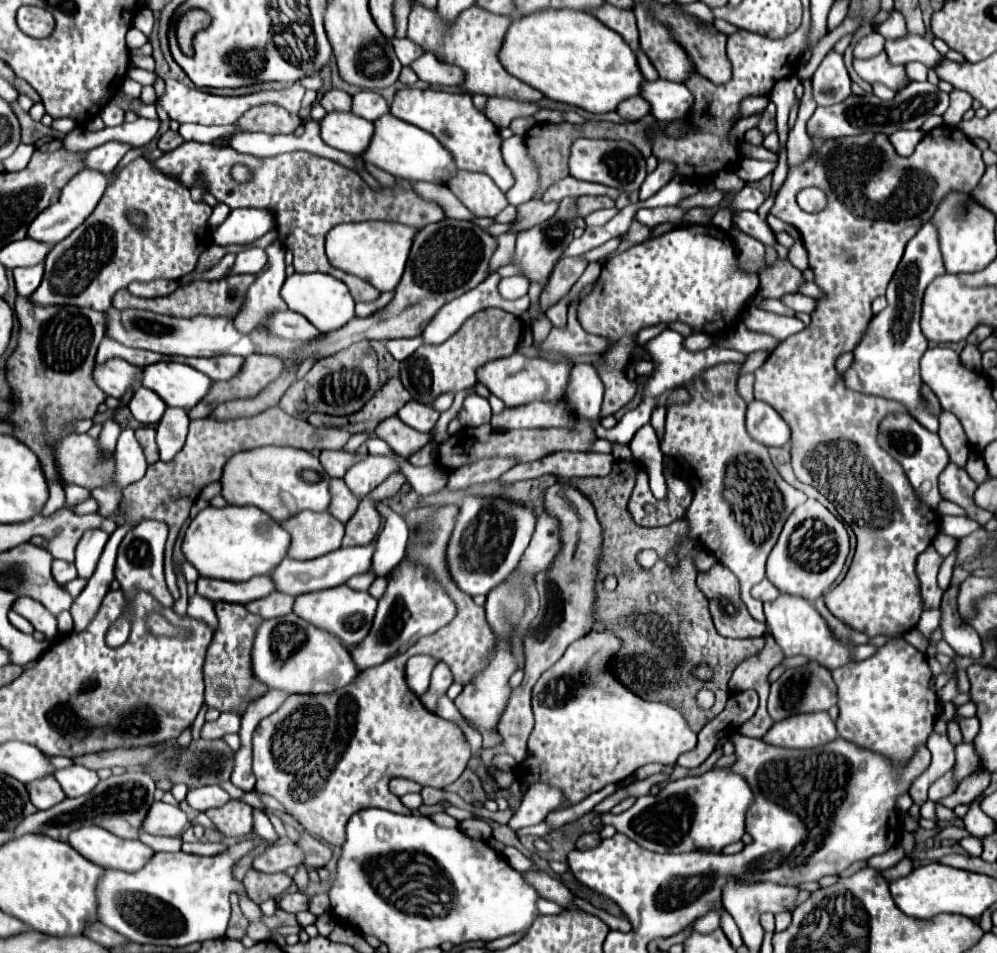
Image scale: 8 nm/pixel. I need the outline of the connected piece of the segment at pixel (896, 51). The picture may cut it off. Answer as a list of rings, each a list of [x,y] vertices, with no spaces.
[[[908,35],[904,39],[886,41],[886,53],[888,53],[888,61],[894,65],[920,61],[926,67],[934,69],[934,65],[940,65],[944,61],[944,55],[940,55],[930,43],[930,39],[922,35]]]

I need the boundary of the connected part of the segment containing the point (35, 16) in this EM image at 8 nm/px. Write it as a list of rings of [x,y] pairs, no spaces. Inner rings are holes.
[[[20,7],[18,27],[30,37],[48,37],[54,31],[54,17],[40,7]]]

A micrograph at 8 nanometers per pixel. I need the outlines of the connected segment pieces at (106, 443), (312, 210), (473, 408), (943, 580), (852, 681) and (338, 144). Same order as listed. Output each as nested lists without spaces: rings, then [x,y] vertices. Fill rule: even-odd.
[[[108,419],[104,423],[104,429],[102,429],[100,437],[98,437],[98,445],[100,445],[102,453],[106,453],[106,455],[114,453],[114,445],[116,445],[116,439],[118,439],[120,431],[122,431],[122,427],[118,425],[116,419]]]
[[[190,141],[190,143],[182,143],[170,153],[164,153],[152,165],[164,175],[178,179],[184,187],[192,187],[198,177],[204,177],[206,181],[204,185],[208,187],[208,191],[218,201],[226,203],[230,209],[240,209],[240,207],[268,209],[274,215],[278,237],[294,253],[296,273],[312,273],[312,271],[328,273],[348,285],[350,295],[354,297],[356,303],[376,301],[380,297],[380,291],[370,283],[366,283],[364,279],[334,269],[330,265],[324,253],[324,237],[332,227],[346,221],[370,221],[370,219],[396,221],[412,227],[426,227],[428,223],[436,223],[444,219],[442,209],[436,203],[428,203],[416,197],[408,181],[398,179],[394,189],[372,191],[356,171],[350,171],[330,159],[310,155],[306,151],[292,151],[270,159],[258,159],[252,155],[242,155],[232,147],[216,147],[212,143]],[[234,163],[248,165],[248,169],[252,171],[252,179],[248,183],[234,181],[230,173]]]
[[[470,393],[464,399],[464,405],[458,413],[458,419],[462,427],[474,428],[488,423],[490,415],[492,415],[492,409],[490,409],[488,401],[476,393]]]
[[[950,553],[950,555],[944,559],[944,563],[942,563],[940,571],[938,571],[938,587],[940,587],[942,591],[946,591],[946,589],[948,589],[948,585],[950,585],[950,577],[952,577],[954,561],[956,561],[956,555],[952,555],[952,553]]]
[[[896,637],[882,645],[872,657],[834,669],[832,677],[838,687],[840,707],[836,729],[842,739],[888,757],[894,767],[910,761],[918,745],[926,745],[940,699],[930,689],[932,671],[926,657],[908,641]]]
[[[326,113],[320,121],[320,137],[326,145],[360,155],[366,151],[374,133],[374,125],[354,113]]]

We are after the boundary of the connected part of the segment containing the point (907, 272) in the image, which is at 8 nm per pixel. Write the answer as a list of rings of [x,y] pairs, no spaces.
[[[928,221],[908,241],[906,253],[888,285],[888,305],[882,309],[882,315],[872,317],[868,329],[862,335],[862,341],[852,351],[852,365],[842,373],[844,385],[856,389],[858,393],[904,403],[914,419],[928,431],[938,431],[938,415],[930,415],[926,411],[920,395],[920,357],[928,349],[928,341],[920,331],[920,307],[928,283],[942,273],[946,273],[946,269],[942,265],[938,233]]]

